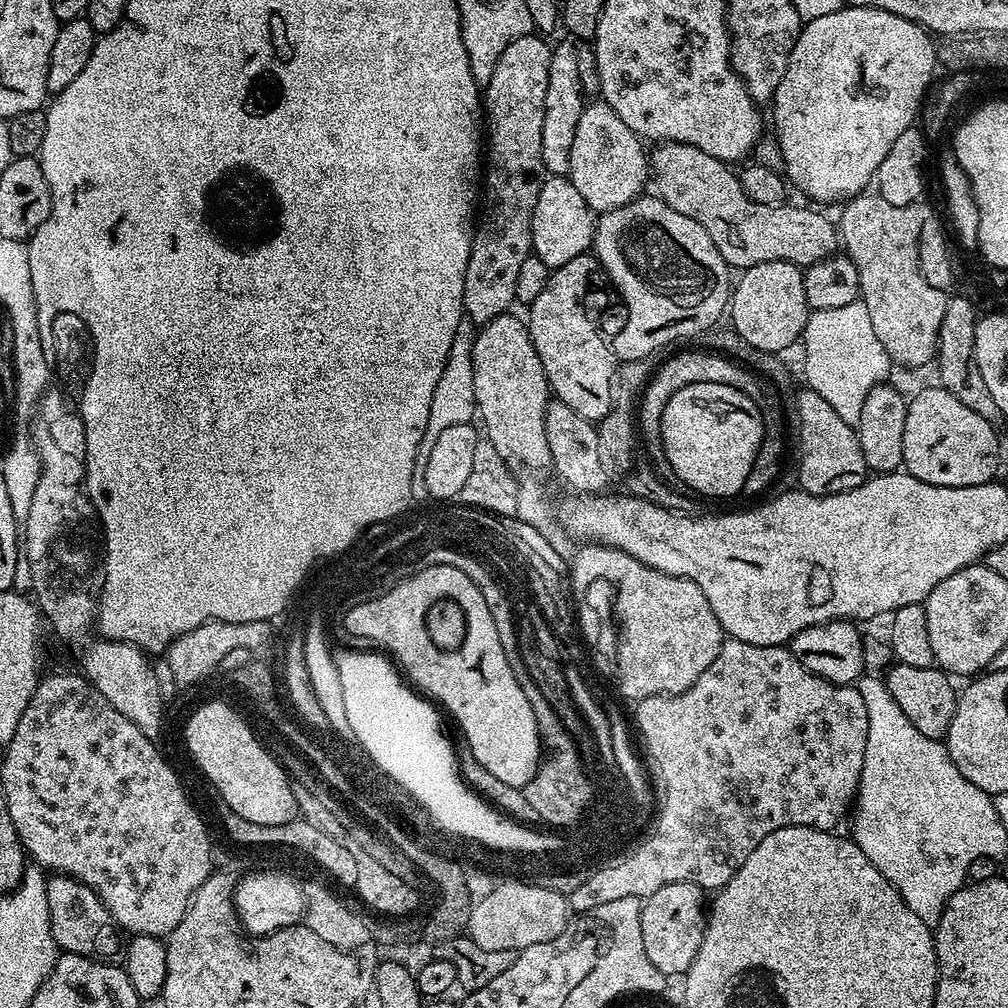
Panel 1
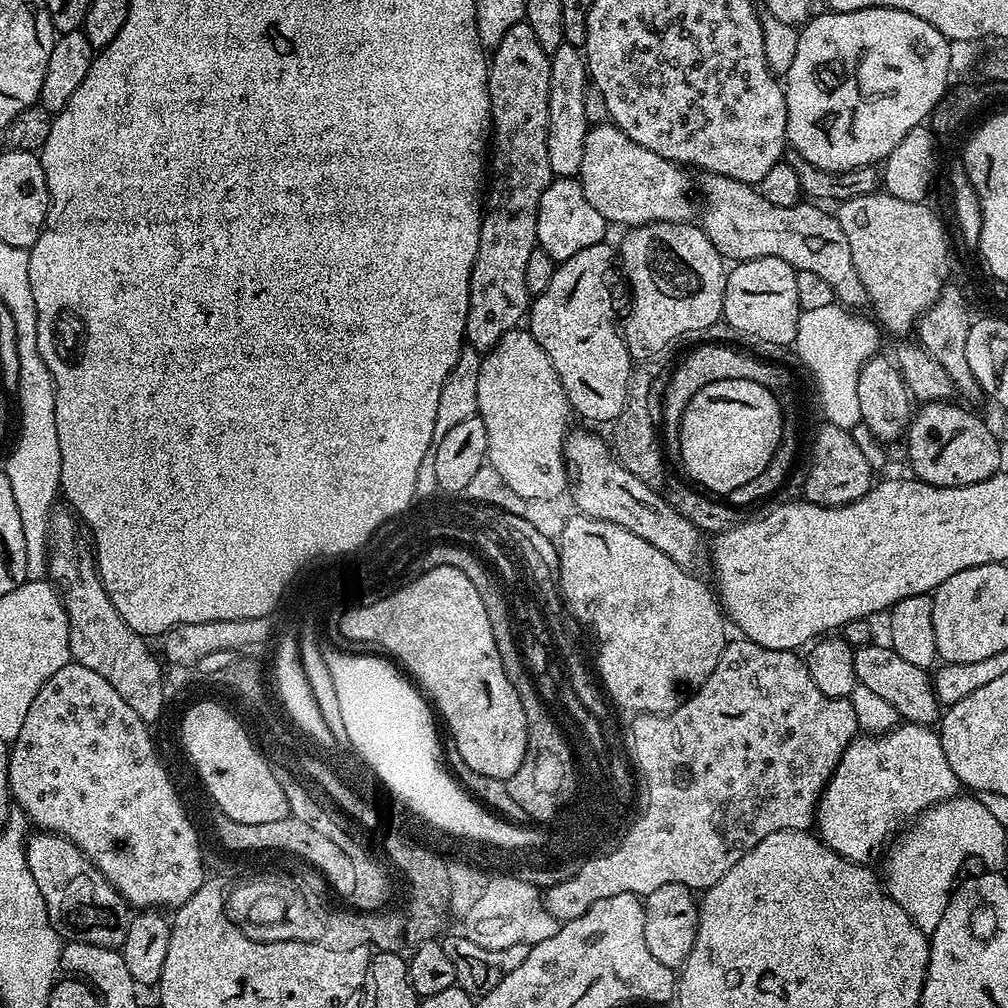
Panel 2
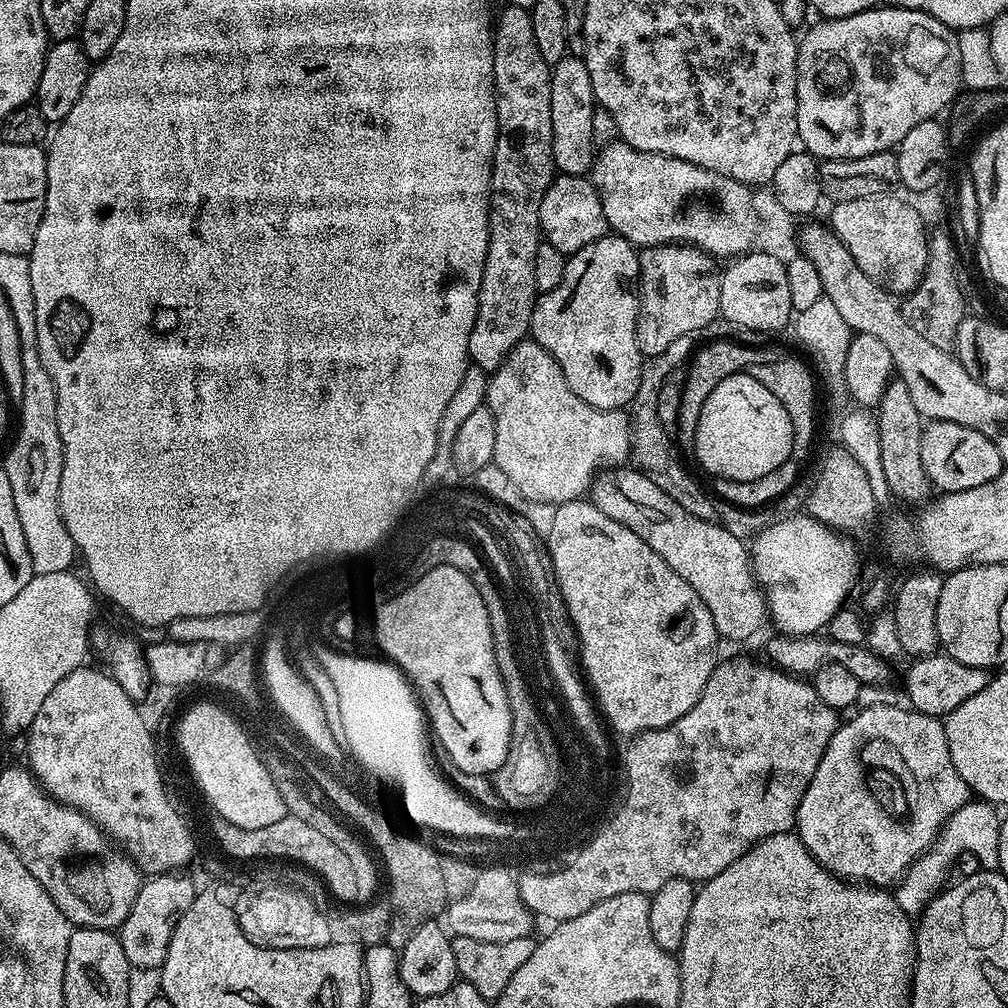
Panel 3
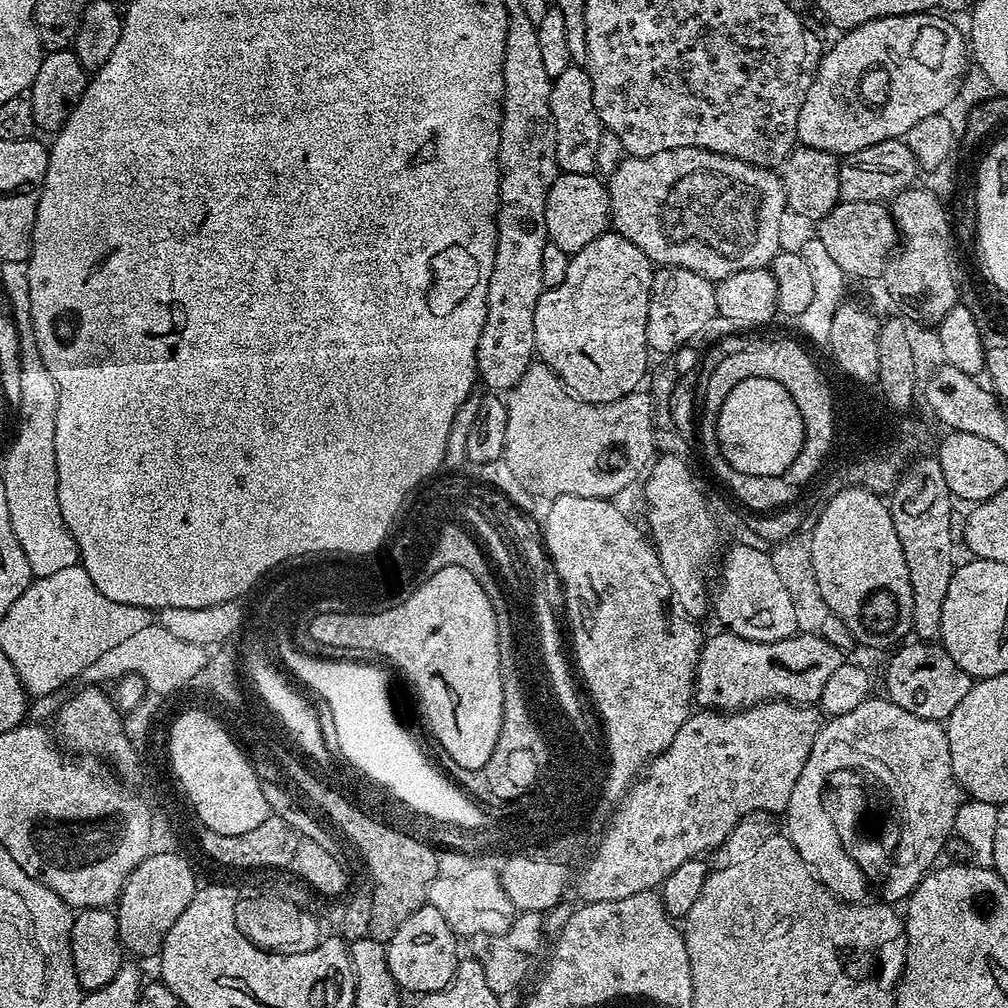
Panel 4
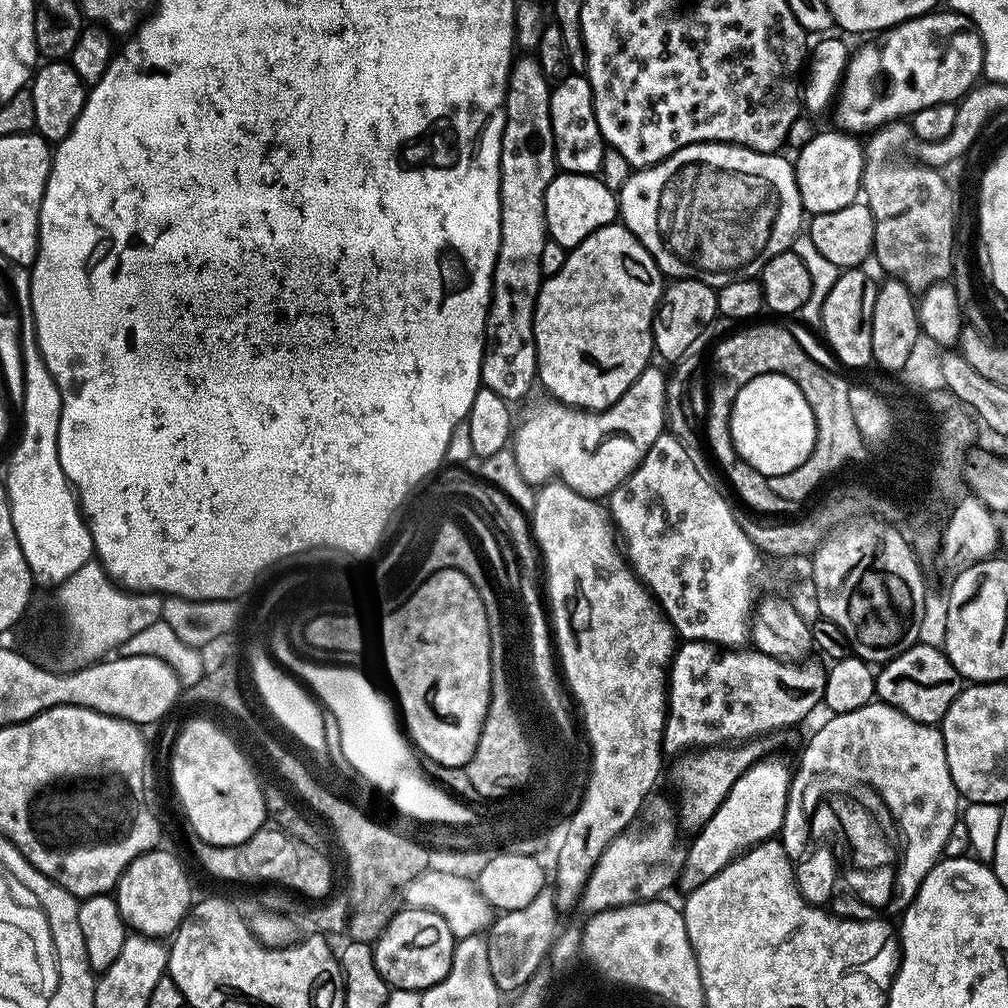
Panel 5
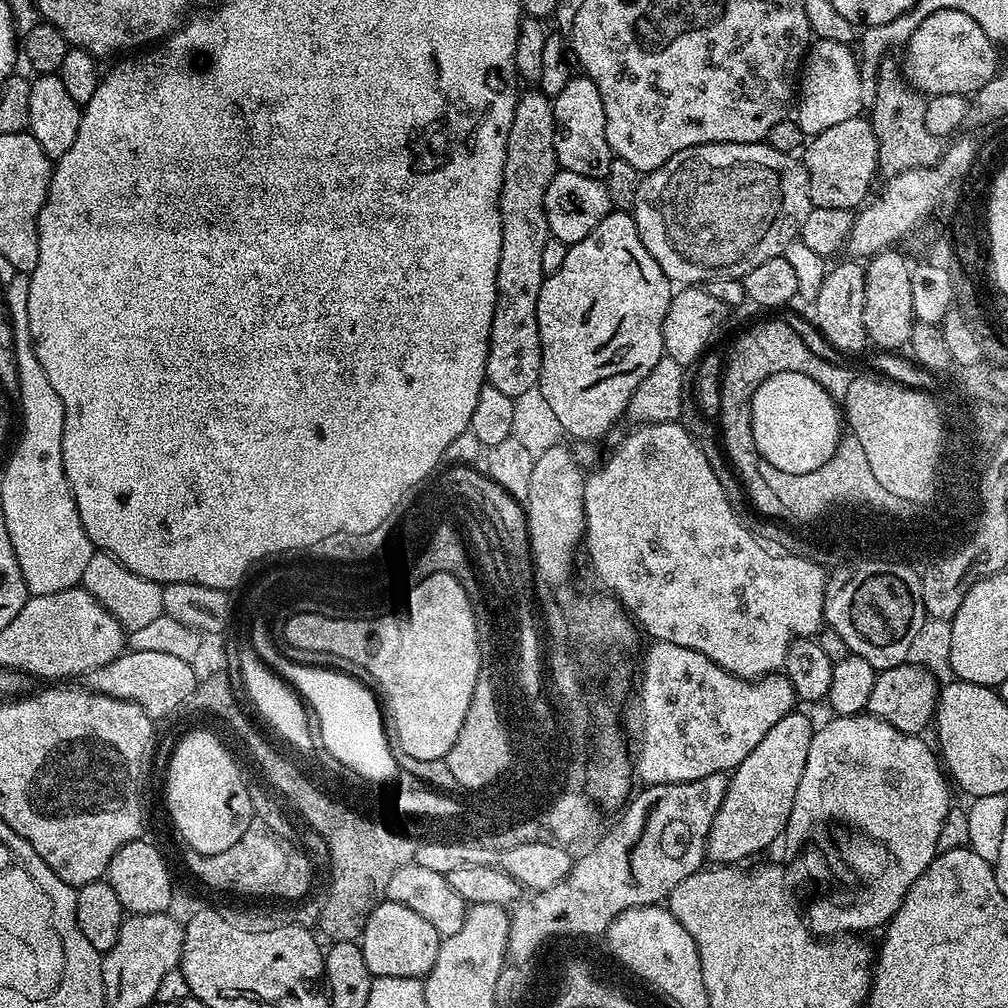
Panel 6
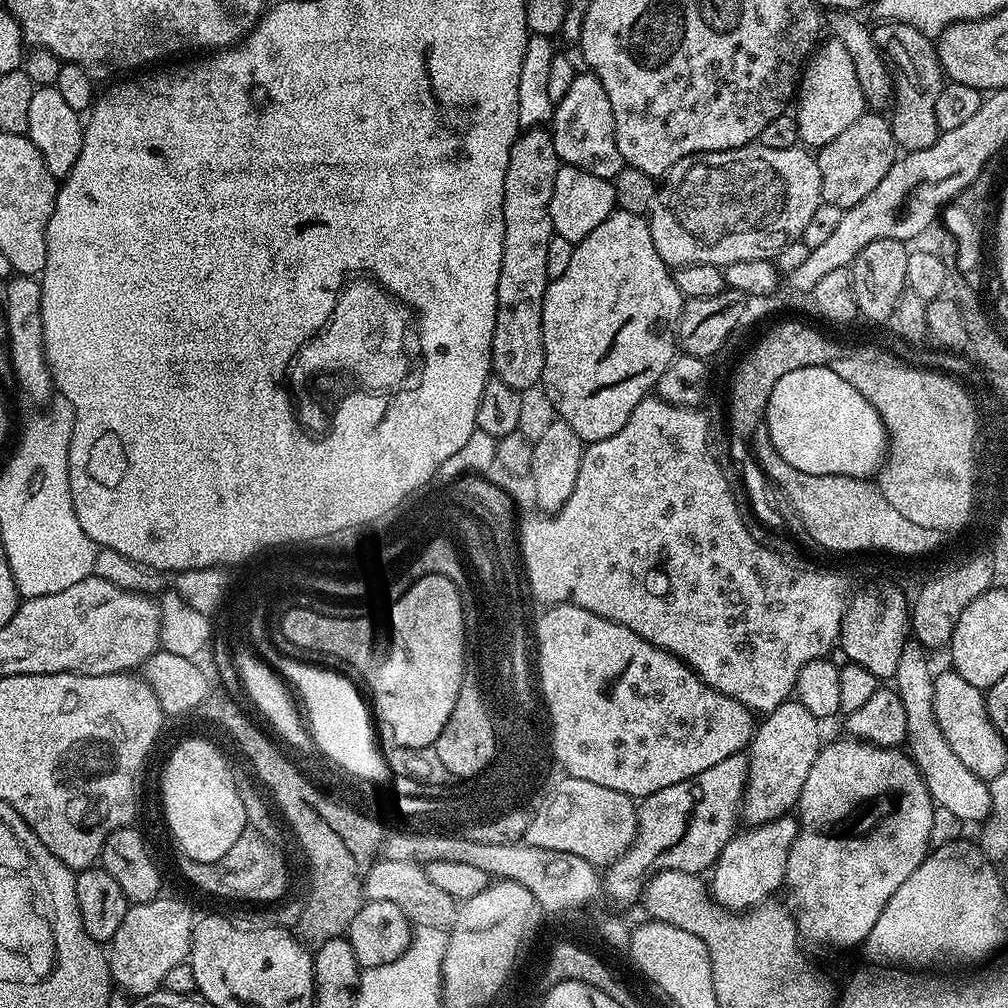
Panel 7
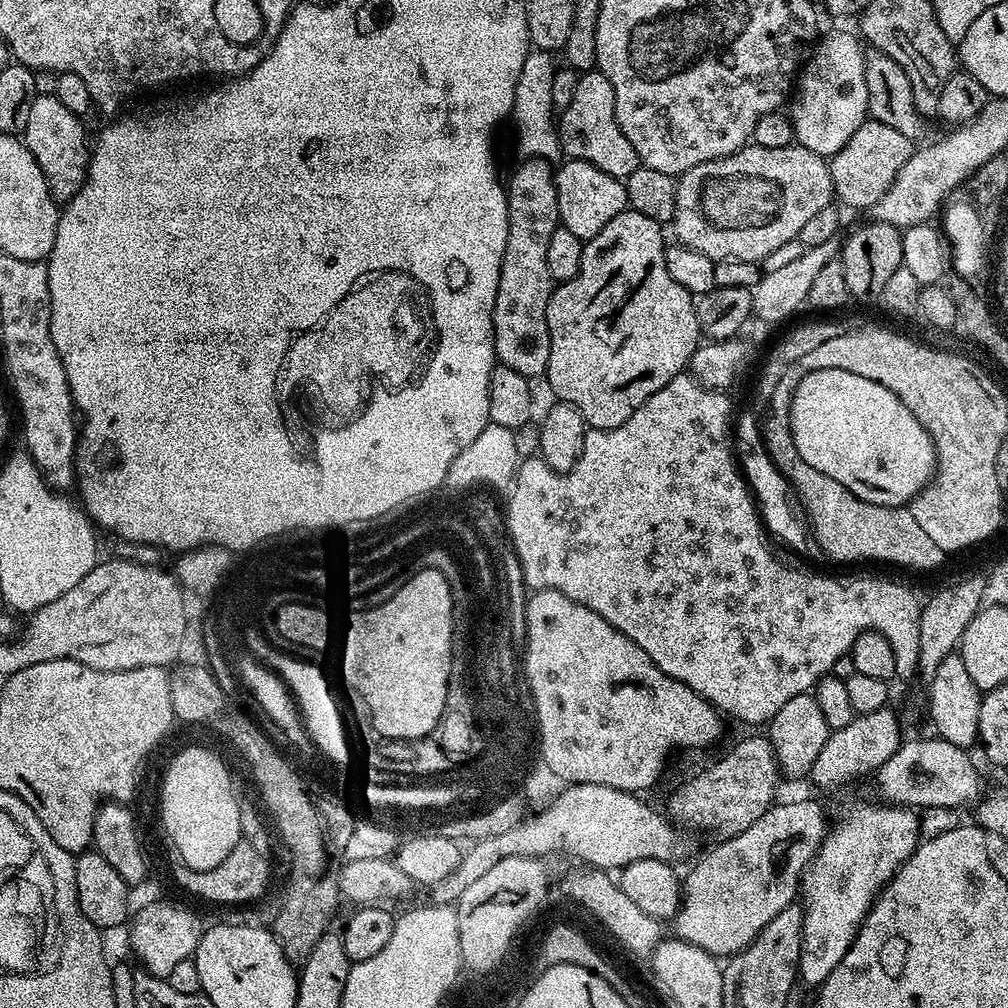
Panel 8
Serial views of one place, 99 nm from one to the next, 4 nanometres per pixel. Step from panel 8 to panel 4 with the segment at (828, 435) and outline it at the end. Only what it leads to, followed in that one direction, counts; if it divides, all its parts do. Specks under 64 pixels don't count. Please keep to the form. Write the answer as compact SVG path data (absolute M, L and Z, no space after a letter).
M746 378L730 390L717 414L721 454L736 471L754 476L782 476L802 450L803 416L784 386L770 378Z

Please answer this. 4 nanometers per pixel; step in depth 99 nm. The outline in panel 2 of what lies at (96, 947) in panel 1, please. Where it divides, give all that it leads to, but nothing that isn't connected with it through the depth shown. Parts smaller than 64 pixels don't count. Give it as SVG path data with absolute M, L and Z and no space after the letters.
M37 831L26 840L24 853L42 890L46 910L54 930L65 941L86 942L90 946L123 949L130 919L130 906L120 897L118 890L84 856L74 842L55 832Z

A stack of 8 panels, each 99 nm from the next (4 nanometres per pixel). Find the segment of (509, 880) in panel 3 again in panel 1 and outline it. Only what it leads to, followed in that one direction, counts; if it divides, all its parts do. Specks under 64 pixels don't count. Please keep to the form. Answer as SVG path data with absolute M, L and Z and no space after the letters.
M510 884L500 888L499 892L493 892L484 904L476 910L472 918L472 937L474 943L482 946L482 950L514 950L521 952L524 948L538 946L538 942L550 942L550 938L558 938L562 930L566 930L570 919L570 900L567 895L555 893L553 890L541 890L541 888L525 888L524 885Z

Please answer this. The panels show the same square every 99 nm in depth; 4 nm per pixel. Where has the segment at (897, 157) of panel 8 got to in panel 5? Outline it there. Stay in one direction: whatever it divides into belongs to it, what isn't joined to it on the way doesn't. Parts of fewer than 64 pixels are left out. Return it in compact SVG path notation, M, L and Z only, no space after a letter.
M843 130L836 132L817 131L795 153L794 163L796 177L798 178L798 194L802 198L802 206L805 213L817 216L818 214L830 214L830 210L842 210L846 206L857 203L862 192L864 182L864 144L853 133Z

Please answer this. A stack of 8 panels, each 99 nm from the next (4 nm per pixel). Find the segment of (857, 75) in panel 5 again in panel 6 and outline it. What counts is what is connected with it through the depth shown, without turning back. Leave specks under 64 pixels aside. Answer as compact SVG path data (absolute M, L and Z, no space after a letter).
M938 10L914 30L903 49L902 75L921 94L962 94L971 97L1001 71L998 45L970 18L958 10Z

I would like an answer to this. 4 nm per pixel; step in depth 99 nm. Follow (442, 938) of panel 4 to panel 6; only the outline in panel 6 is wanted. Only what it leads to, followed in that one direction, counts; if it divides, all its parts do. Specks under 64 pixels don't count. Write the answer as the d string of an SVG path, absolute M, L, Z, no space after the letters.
M384 898L369 913L358 943L362 950L362 958L366 958L366 966L371 970L373 977L423 978L428 975L438 958L441 939L438 930L434 930L434 926L426 922L422 914L414 914L410 906L402 906Z

